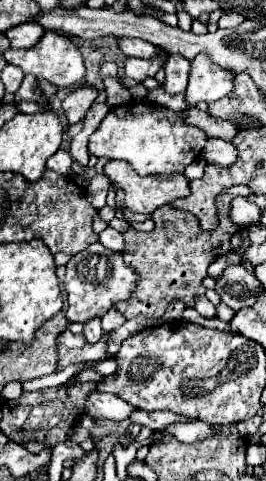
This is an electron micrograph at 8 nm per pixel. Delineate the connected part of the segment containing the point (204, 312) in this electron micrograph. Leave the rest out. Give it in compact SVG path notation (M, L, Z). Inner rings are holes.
M198 295L198 297L194 299L194 309L196 309L202 317L214 317L214 315L216 315L216 309L214 309L214 305L206 299L206 295Z

